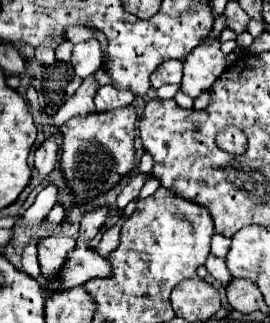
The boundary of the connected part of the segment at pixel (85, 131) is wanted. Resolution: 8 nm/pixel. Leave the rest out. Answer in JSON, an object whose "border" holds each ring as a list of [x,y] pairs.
{"border":[[[125,106],[125,108],[117,108],[111,112],[95,112],[89,116],[79,116],[79,118],[71,118],[67,124],[63,124],[59,128],[63,142],[61,142],[61,168],[65,178],[69,180],[73,194],[75,194],[75,204],[83,204],[85,200],[107,192],[109,188],[113,188],[129,170],[135,168],[135,148],[133,148],[133,138],[135,138],[135,120],[137,120],[137,112],[133,106]]]}

